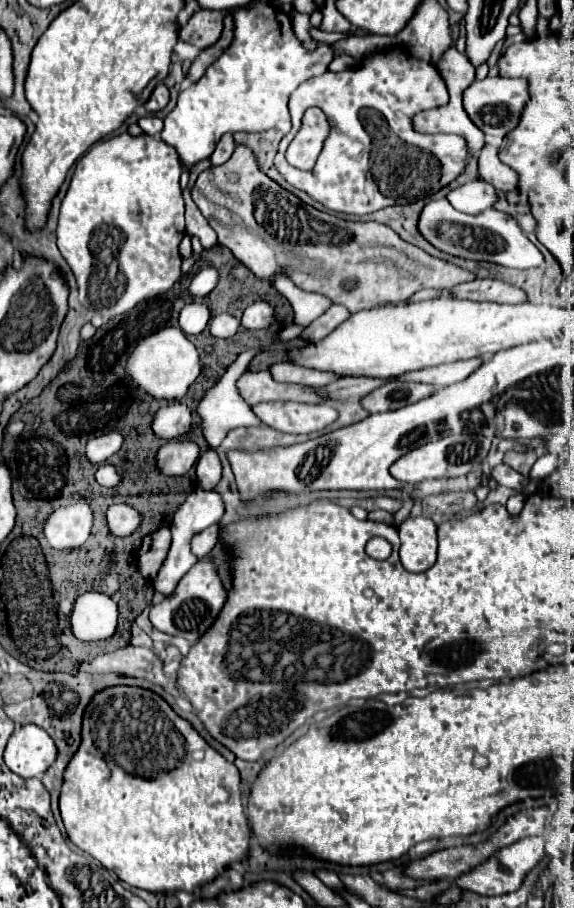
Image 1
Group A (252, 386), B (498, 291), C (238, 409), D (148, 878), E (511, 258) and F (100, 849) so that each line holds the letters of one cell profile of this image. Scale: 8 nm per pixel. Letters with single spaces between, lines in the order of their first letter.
A
B
C
D F
E

